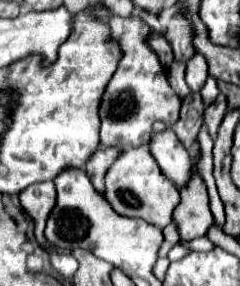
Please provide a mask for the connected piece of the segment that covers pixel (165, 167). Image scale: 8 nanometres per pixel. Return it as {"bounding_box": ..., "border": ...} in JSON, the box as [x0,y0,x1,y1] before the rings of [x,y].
{"bounding_box":[151,130,193,190],"border":[[[163,130],[151,138],[151,154],[161,172],[181,190],[189,184],[193,174],[193,160],[173,130]]]}

